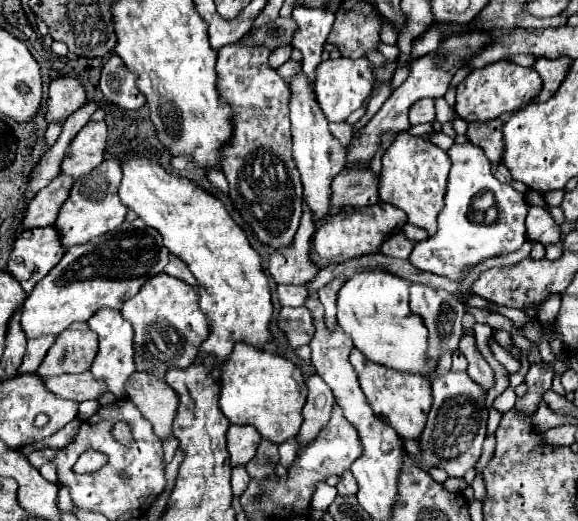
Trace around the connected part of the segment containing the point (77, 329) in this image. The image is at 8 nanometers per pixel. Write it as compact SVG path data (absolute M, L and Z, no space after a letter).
M74 322L56 336L56 342L38 368L38 376L48 378L62 374L82 374L92 366L96 350L96 332L92 332L84 322Z

